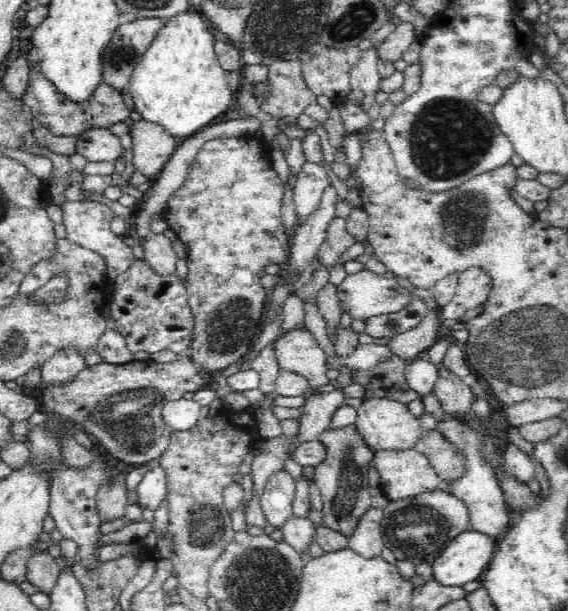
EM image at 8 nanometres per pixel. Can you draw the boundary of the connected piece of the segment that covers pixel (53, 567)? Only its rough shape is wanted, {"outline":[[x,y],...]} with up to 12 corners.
{"outline":[[32,548],[27,580],[49,594],[61,572],[47,549]]}

